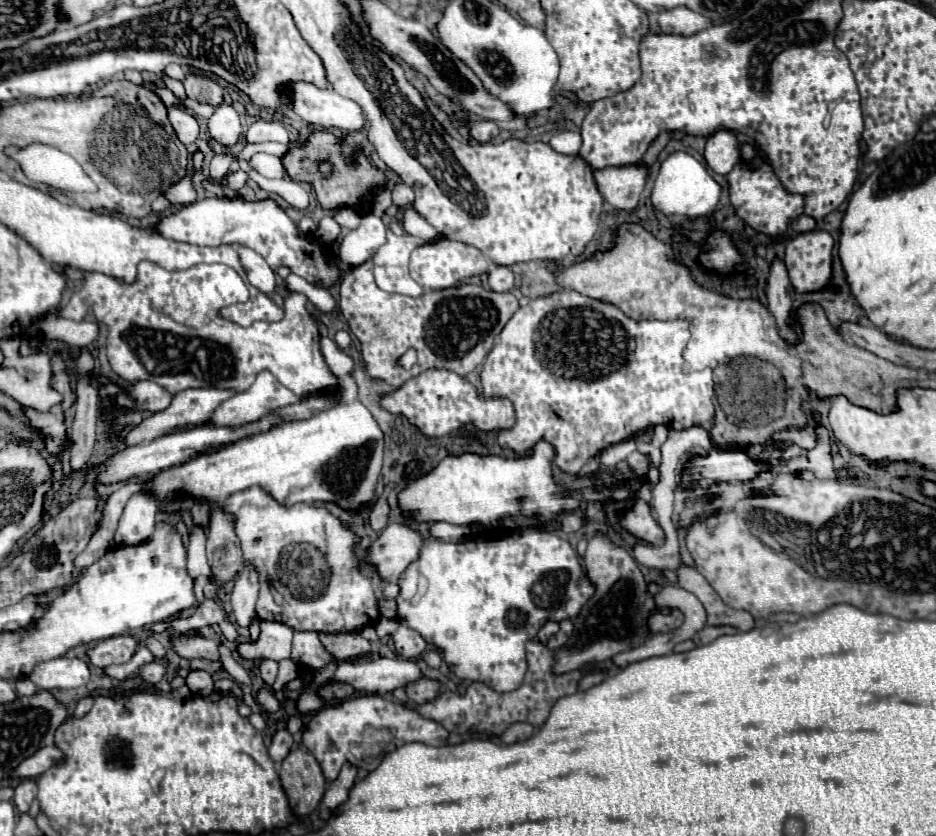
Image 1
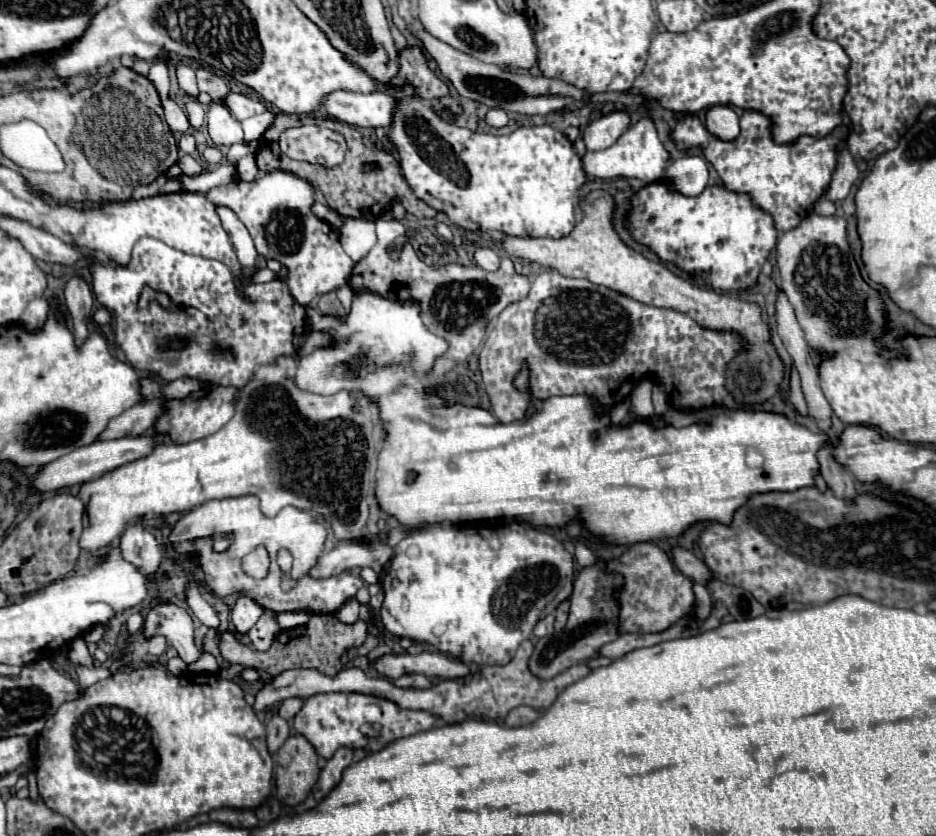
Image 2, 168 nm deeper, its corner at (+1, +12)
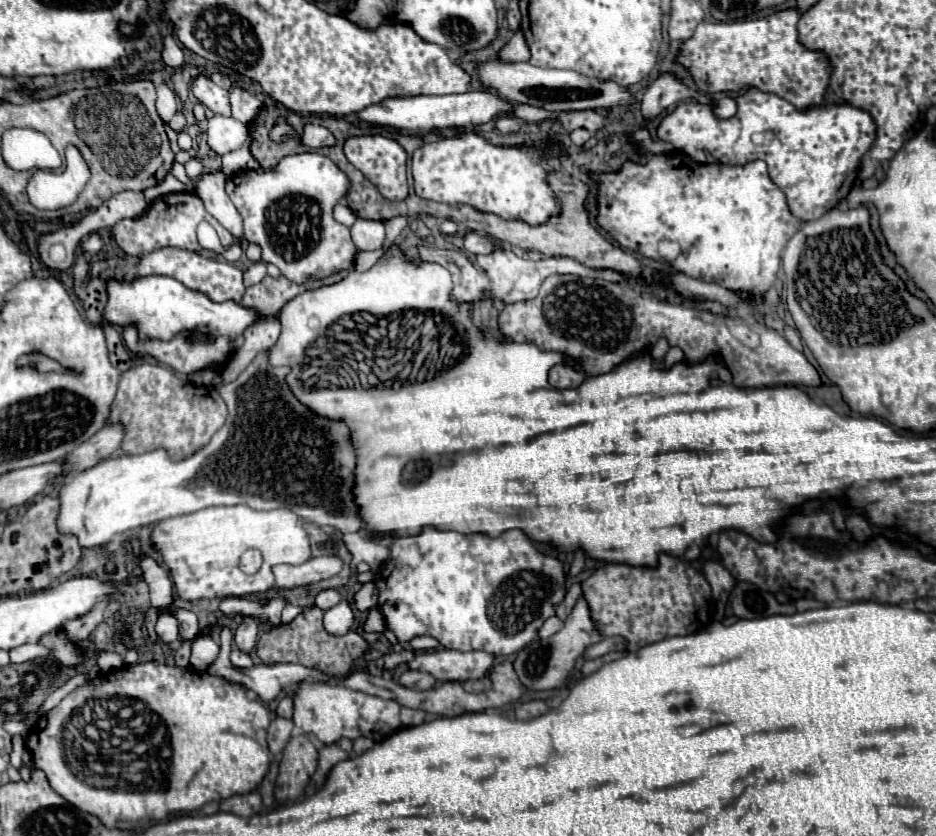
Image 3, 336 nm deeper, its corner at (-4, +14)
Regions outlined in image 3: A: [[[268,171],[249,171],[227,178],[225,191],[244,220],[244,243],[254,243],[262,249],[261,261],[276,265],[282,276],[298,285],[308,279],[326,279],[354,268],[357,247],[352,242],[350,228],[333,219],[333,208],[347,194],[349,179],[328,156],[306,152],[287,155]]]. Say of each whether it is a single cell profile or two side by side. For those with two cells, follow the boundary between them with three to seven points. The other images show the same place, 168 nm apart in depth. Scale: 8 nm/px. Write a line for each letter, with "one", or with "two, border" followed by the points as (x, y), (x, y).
A: one

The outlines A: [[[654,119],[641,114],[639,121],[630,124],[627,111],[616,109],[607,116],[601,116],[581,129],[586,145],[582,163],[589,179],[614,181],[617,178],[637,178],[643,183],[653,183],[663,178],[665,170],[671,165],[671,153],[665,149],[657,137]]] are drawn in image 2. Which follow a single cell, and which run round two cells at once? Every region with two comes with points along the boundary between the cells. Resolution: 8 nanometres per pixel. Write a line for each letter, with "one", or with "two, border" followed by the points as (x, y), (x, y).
A: two, border (630, 124), (609, 146), (599, 150), (586, 151)

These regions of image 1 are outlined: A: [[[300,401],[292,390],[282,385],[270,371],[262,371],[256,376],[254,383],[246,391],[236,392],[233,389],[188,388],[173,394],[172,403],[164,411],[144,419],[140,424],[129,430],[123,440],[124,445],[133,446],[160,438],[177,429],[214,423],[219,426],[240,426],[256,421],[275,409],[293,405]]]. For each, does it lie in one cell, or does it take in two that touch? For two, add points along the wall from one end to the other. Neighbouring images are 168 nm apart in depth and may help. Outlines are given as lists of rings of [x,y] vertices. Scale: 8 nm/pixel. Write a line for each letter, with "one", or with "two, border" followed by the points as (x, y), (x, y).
A: two, border (236, 392), (215, 409), (209, 421)

